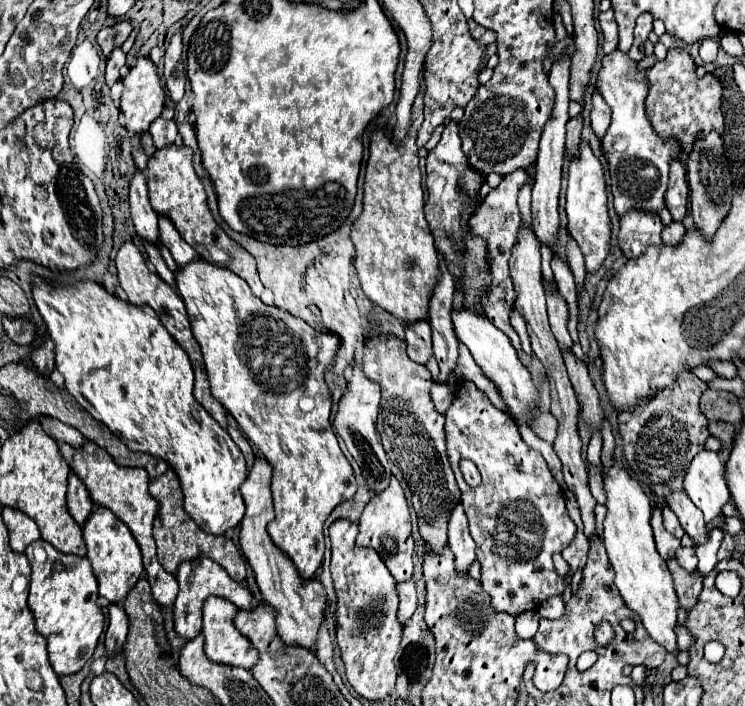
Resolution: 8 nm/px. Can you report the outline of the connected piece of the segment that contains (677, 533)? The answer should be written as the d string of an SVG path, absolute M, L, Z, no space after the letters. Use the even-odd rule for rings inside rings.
M663 508L663 524L675 538L683 538L685 532L683 532L683 528L681 528L681 524L679 524L679 520L671 508Z

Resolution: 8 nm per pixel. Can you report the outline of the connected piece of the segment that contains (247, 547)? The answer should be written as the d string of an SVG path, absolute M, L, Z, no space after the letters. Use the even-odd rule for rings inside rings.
M259 456L259 458L255 458L255 464L249 470L245 482L241 484L241 494L245 500L247 512L241 522L239 544L241 544L241 550L243 550L249 566L255 572L255 580L257 580L257 586L263 594L263 600L269 606L273 606L273 610L275 610L275 622L277 622L277 632L279 632L281 640L291 646L315 650L317 632L321 628L329 598L327 598L327 592L319 580L309 580L303 584L293 562L289 558L285 558L285 554L279 548L275 548L275 544L271 542L271 538L267 534L267 524L273 520L271 472L273 472L271 464Z

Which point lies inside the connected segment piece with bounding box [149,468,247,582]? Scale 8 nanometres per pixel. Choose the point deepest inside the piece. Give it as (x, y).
(178, 538)

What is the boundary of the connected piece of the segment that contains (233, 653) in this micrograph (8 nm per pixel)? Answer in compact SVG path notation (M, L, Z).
M211 596L203 602L203 636L205 636L205 654L217 664L241 666L251 670L259 660L259 652L251 642L235 628L233 616L237 614L235 604Z

